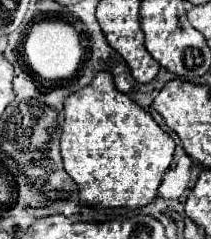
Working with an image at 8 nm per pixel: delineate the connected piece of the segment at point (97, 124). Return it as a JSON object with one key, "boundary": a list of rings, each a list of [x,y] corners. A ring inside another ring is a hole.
{"boundary":[[[109,71],[97,73],[89,85],[71,93],[65,99],[61,157],[63,157],[65,171],[79,185],[79,199],[83,205],[127,207],[127,209],[149,205],[159,193],[163,175],[173,161],[173,151],[175,151],[173,137],[165,133],[145,109],[141,109],[135,101],[131,101],[129,95],[121,93],[115,87],[113,75]]]}

